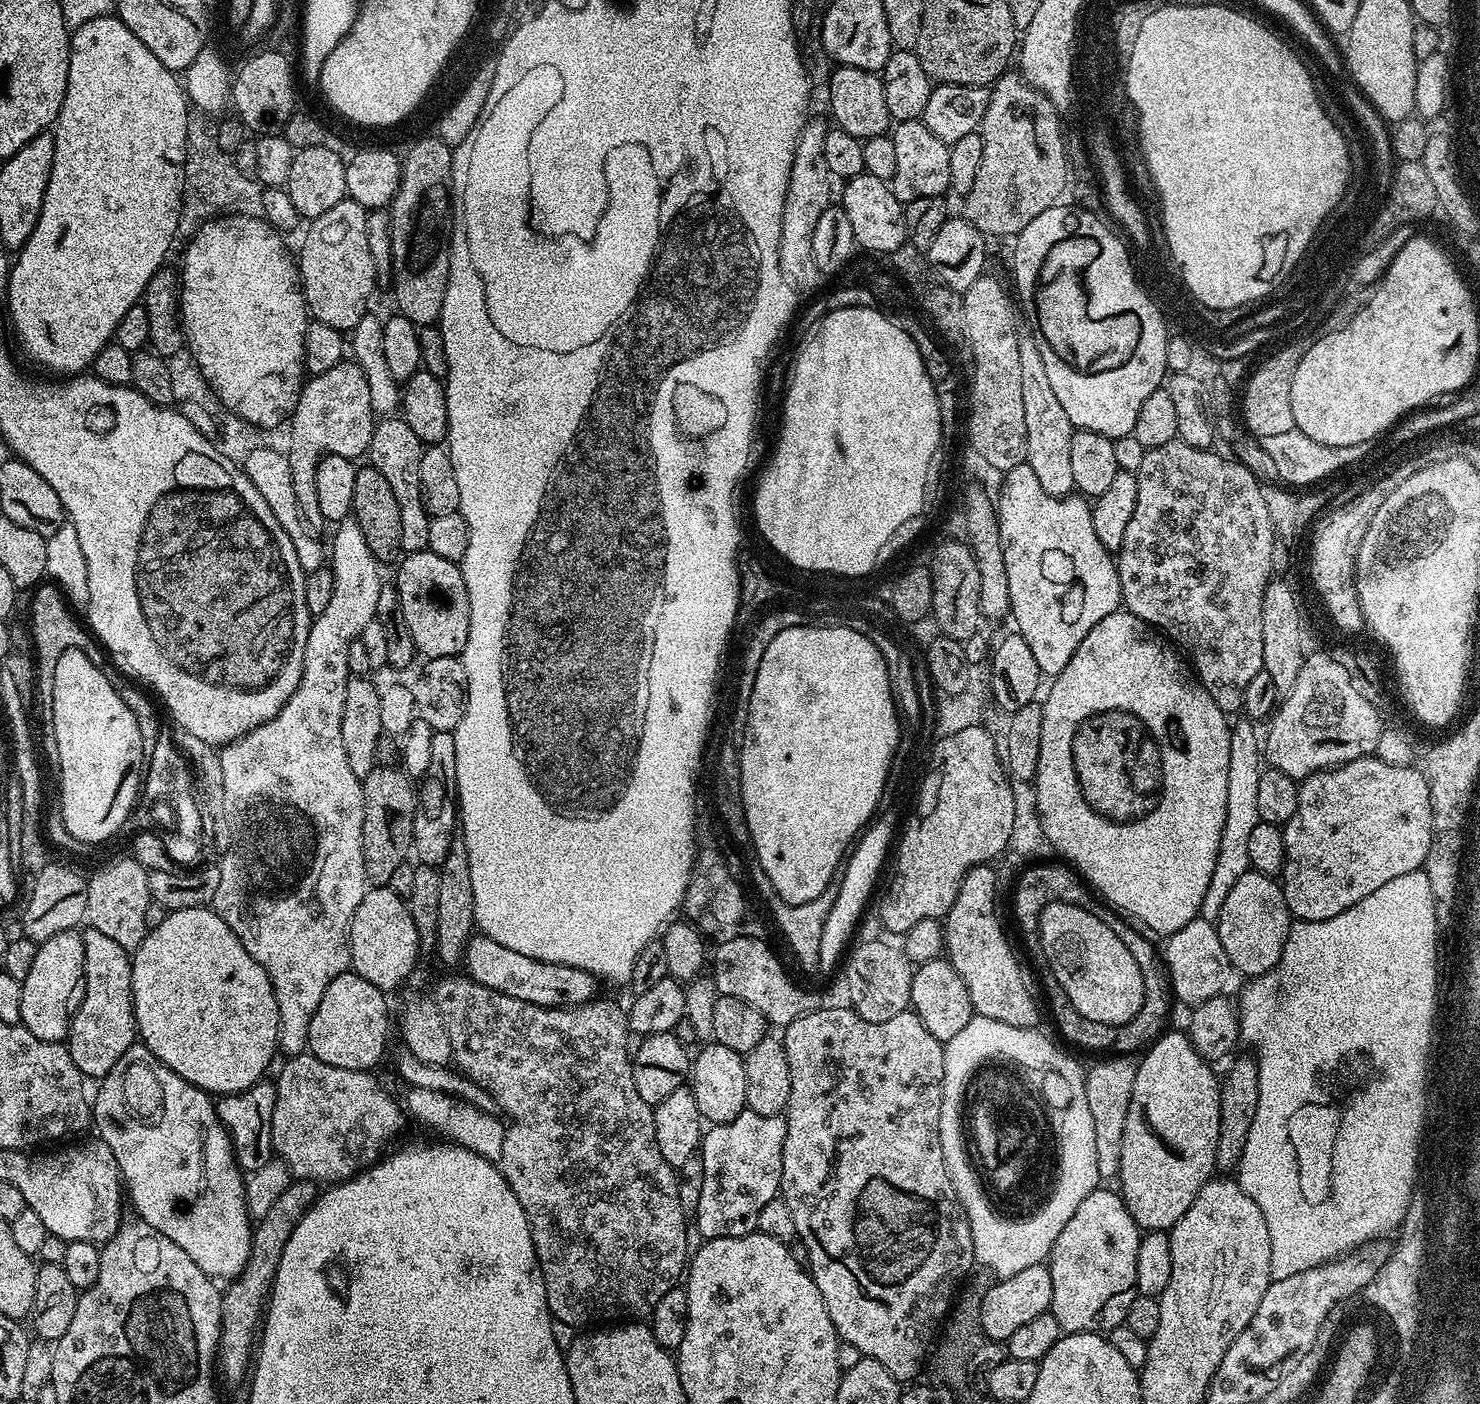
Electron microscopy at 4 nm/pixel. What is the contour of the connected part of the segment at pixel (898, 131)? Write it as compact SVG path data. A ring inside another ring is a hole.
M923 119L902 120L891 129L896 170L890 187L894 198L906 205L914 198L944 196L950 189L950 147L926 127Z

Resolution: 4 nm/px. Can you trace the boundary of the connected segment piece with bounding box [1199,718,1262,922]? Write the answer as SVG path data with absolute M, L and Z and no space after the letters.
M1243 718L1231 725L1230 770L1226 774L1226 826L1222 826L1222 842L1218 842L1218 862L1214 862L1214 875L1202 897L1199 917L1215 922L1222 914L1222 905L1230 889L1242 874L1250 870L1249 839L1254 826L1262 823L1258 814L1258 778L1262 771L1262 740L1256 737L1257 726L1251 719Z

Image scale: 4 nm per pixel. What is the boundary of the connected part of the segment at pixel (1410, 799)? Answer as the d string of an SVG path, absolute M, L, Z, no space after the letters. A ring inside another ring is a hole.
M1374 754L1351 760L1345 764L1339 764L1337 768L1326 768L1323 772L1312 772L1305 780L1299 781L1298 810L1294 810L1294 814L1288 819L1287 824L1283 825L1283 830L1286 858L1284 859L1284 871L1282 873L1282 887L1289 913L1296 920L1309 920L1310 922L1329 920L1338 914L1342 914L1342 910L1350 910L1350 906L1362 902L1362 898L1366 898L1366 894L1374 894L1374 890L1378 890L1378 886L1386 886L1386 882L1391 882L1401 872L1409 872L1410 868L1418 870L1422 866L1422 862L1427 858L1428 851L1431 848L1432 840L1428 779L1419 767L1390 766L1389 763L1382 762Z

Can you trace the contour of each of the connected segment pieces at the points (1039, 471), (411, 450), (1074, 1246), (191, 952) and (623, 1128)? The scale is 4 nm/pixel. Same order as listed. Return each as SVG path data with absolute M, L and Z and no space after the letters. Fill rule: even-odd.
M1035 335L1020 336L1018 363L1022 366L1018 375L1022 377L1022 415L1026 417L1026 462L1030 470L1034 470L1034 478L1038 478L1038 486L1042 486L1046 494L1060 497L1073 495L1076 483L1070 463L1070 442L1074 429L1070 418L1066 418L1066 410L1050 387L1050 378L1046 378L1046 365L1042 362Z
M384 418L372 429L372 441L366 453L370 464L390 482L402 520L401 546L405 553L423 552L430 538L430 517L424 509L424 499L418 478L418 462L422 462L425 445L420 443L418 434L406 426L402 418Z
M1097 1186L1093 1192L1086 1194L1078 1210L1074 1210L1070 1222L1066 1222L1058 1242L1054 1242L1052 1255L1047 1261L1050 1278L1054 1282L1051 1312L1058 1318L1061 1333L1099 1332L1111 1333L1112 1329L1124 1323L1130 1310L1130 1302L1138 1294L1136 1291L1136 1271L1138 1270L1138 1246L1142 1229L1134 1222L1130 1210L1124 1204L1119 1191L1108 1189L1108 1186Z
M211 907L169 912L164 922L149 928L144 936L144 941L136 948L135 952L131 953L131 958L132 997L136 1011L138 1040L139 1043L147 1046L150 1054L154 1054L156 1060L159 1060L170 1070L174 1070L174 1074L186 1078L186 1082L198 1086L203 1092L216 1098L244 1092L250 1086L257 1084L259 1080L265 1079L266 1073L264 1071L271 1066L272 1059L278 1056L280 1007L276 1001L276 995L272 992L272 983L264 967L249 954L246 946L242 946L242 942L234 934L234 930L230 930L230 926L226 926L226 922L222 922L222 918L218 918L218 914L213 912Z
M448 976L445 980L440 980L436 984L436 993L434 999L438 1010L442 1014L442 1022L446 1026L446 1038L450 1038L450 1050L452 1051L451 1061L457 1064L474 1083L486 1091L492 1092L492 1100L509 1116L512 1121L507 1121L504 1129L504 1141L502 1142L501 1156L498 1161L498 1167L501 1174L506 1178L506 1182L510 1182L510 1190L514 1190L514 1195L518 1198L518 1202L522 1202L522 1210L526 1210L526 1218L530 1222L530 1234L534 1238L534 1250L536 1257L540 1263L542 1270L542 1278L546 1282L546 1298L548 1299L548 1311L552 1313L553 1321L573 1326L581 1326L580 1324L588 1324L584 1326L592 1326L595 1320L604 1320L600 1322L636 1322L641 1318L651 1317L654 1306L658 1306L658 1301L662 1298L662 1294L666 1294L666 1290L677 1287L681 1283L682 1277L686 1272L686 1265L689 1263L690 1247L688 1248L688 1228L690 1232L690 1224L683 1212L682 1203L679 1201L679 1184L677 1169L671 1168L666 1162L666 1158L662 1158L662 1150L658 1150L658 1138L654 1138L654 1114L652 1113L653 1105L642 1102L642 1097L638 1094L638 1086L634 1086L634 1078L632 1077L632 1056L630 1055L630 1044L628 1048L628 1039L630 1033L628 1031L628 1013L622 1007L619 1008L612 1000L600 1000L601 998L593 998L586 1004L580 1004L577 1008L543 1008L542 1006L534 1006L530 1002L522 1002L522 998L510 998L510 994L502 994L498 990L490 990L490 986L482 986L478 982L474 982L470 978L459 980L456 976Z

